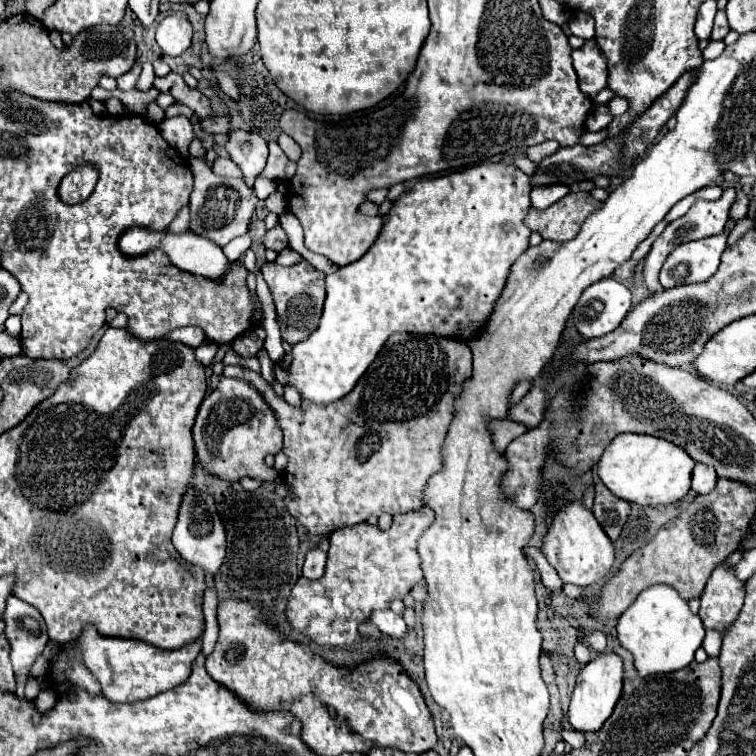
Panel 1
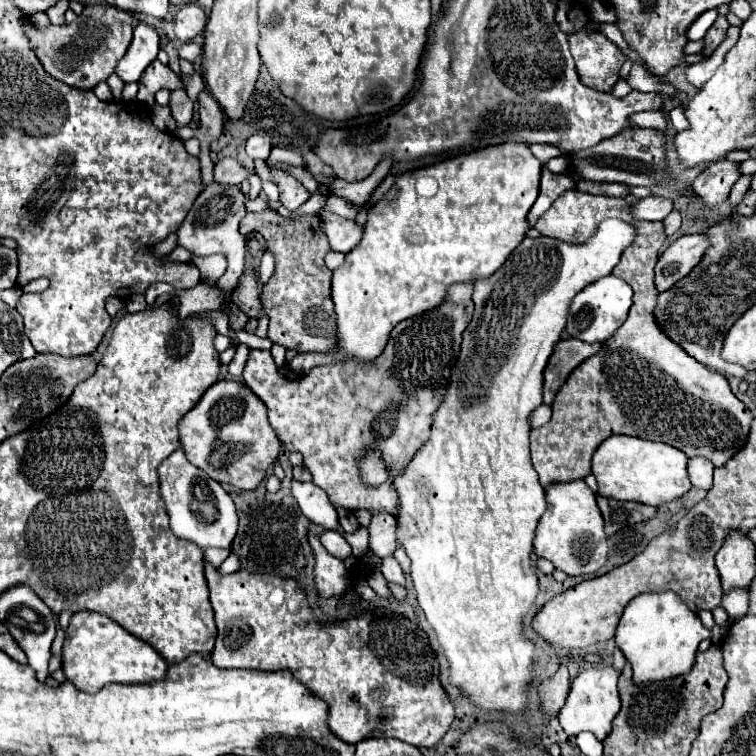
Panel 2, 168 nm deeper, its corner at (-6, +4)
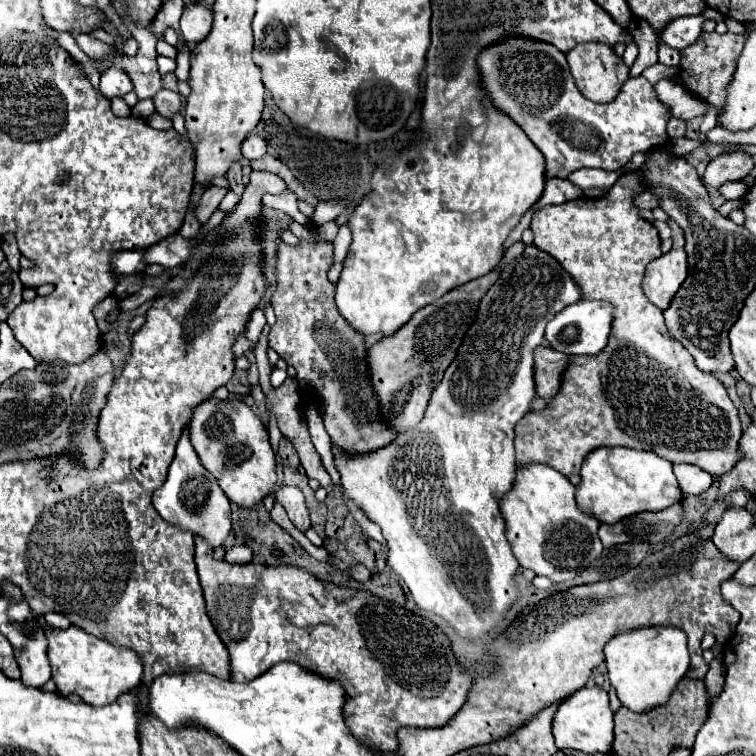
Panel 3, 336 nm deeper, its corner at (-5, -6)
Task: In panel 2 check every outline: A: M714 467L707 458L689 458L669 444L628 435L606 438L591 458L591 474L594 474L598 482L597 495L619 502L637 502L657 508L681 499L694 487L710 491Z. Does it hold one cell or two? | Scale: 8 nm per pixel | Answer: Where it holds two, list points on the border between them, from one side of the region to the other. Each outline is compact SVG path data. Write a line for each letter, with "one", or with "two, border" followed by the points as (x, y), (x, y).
A: two, border (689, 458), (686, 470), (692, 487)

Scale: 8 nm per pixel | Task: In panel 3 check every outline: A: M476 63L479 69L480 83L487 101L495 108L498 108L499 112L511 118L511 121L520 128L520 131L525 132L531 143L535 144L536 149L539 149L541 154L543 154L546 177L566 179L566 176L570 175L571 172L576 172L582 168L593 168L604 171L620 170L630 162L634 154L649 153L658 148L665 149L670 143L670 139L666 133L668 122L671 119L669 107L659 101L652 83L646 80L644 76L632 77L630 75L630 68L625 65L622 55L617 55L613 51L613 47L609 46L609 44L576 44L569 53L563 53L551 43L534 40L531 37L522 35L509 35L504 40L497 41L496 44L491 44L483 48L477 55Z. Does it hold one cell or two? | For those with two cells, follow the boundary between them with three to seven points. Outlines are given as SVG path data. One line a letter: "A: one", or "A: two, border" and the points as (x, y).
A: two, border (566, 53), (565, 59), (576, 88), (592, 101), (606, 103), (612, 100), (631, 76)

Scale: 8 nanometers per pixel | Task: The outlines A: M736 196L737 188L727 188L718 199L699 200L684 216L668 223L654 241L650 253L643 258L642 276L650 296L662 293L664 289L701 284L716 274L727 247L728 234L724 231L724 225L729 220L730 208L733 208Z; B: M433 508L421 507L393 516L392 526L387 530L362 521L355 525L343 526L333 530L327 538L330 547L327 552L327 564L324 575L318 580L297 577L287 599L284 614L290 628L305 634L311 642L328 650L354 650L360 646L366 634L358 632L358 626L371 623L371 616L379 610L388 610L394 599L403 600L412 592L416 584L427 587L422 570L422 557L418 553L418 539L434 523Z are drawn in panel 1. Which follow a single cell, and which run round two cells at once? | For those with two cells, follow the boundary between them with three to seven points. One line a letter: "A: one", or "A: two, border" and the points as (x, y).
A: two, border (723, 231), (678, 245), (658, 272), (658, 281), (665, 288)
B: one

